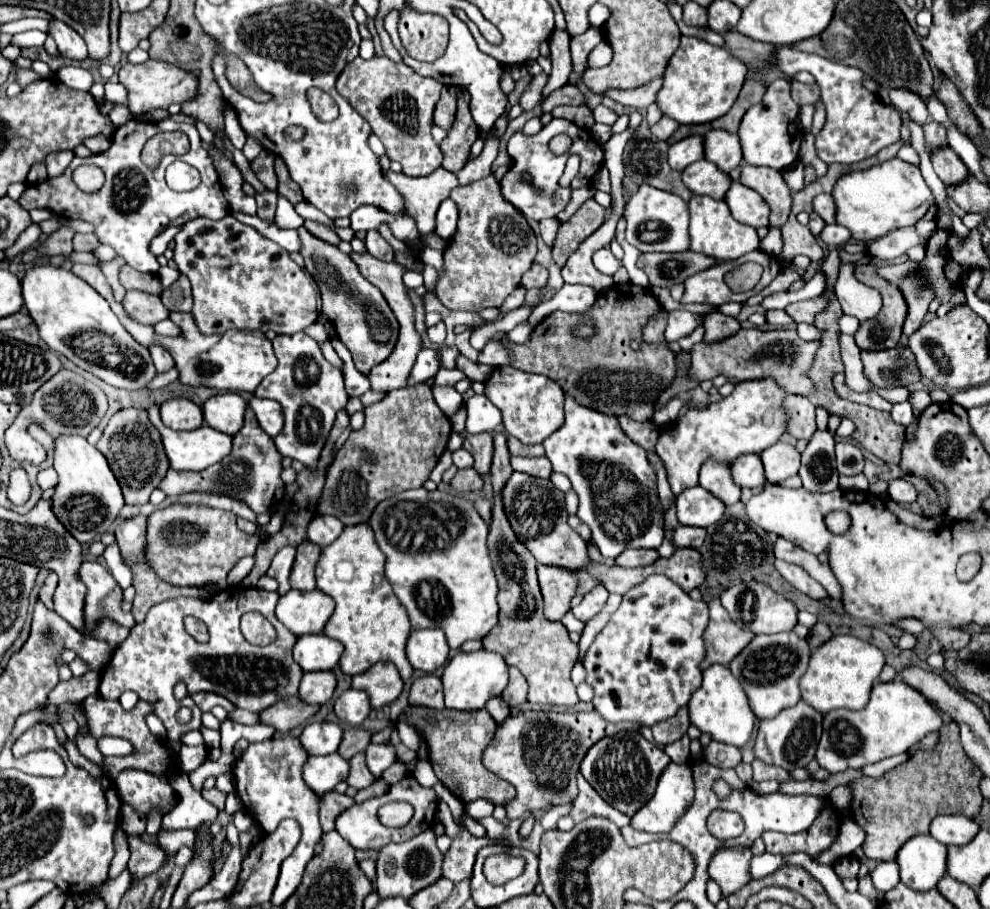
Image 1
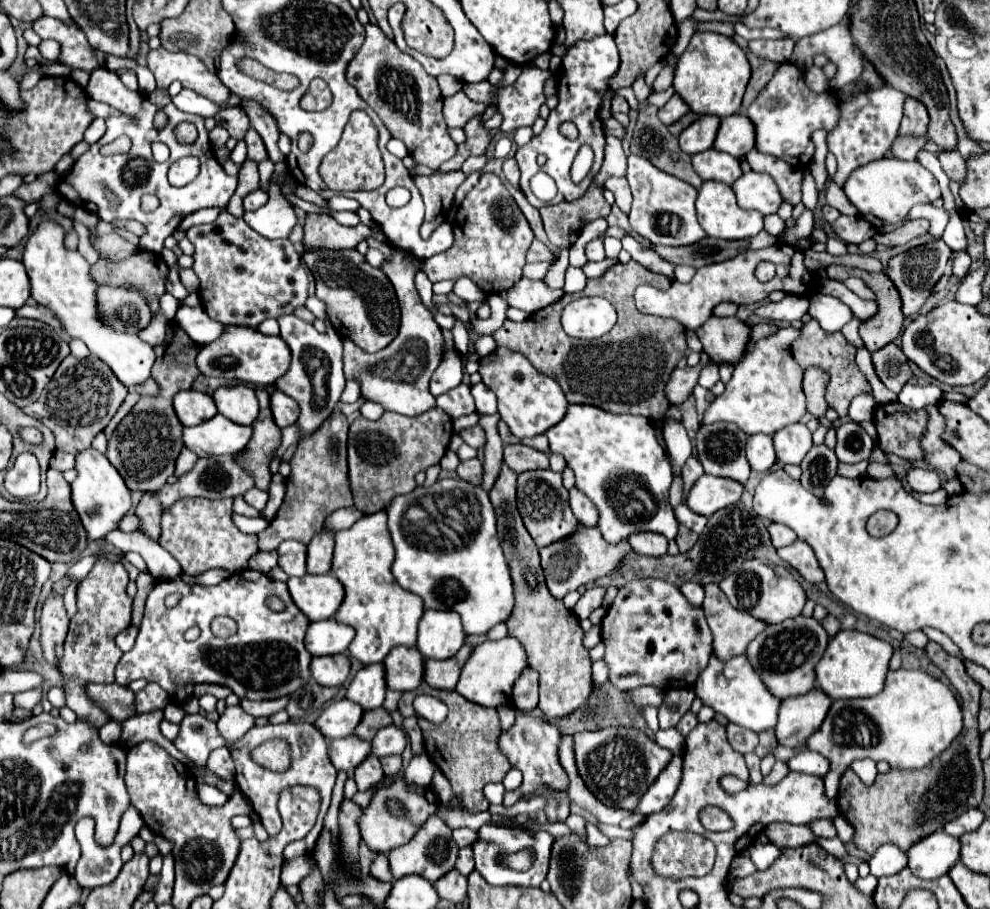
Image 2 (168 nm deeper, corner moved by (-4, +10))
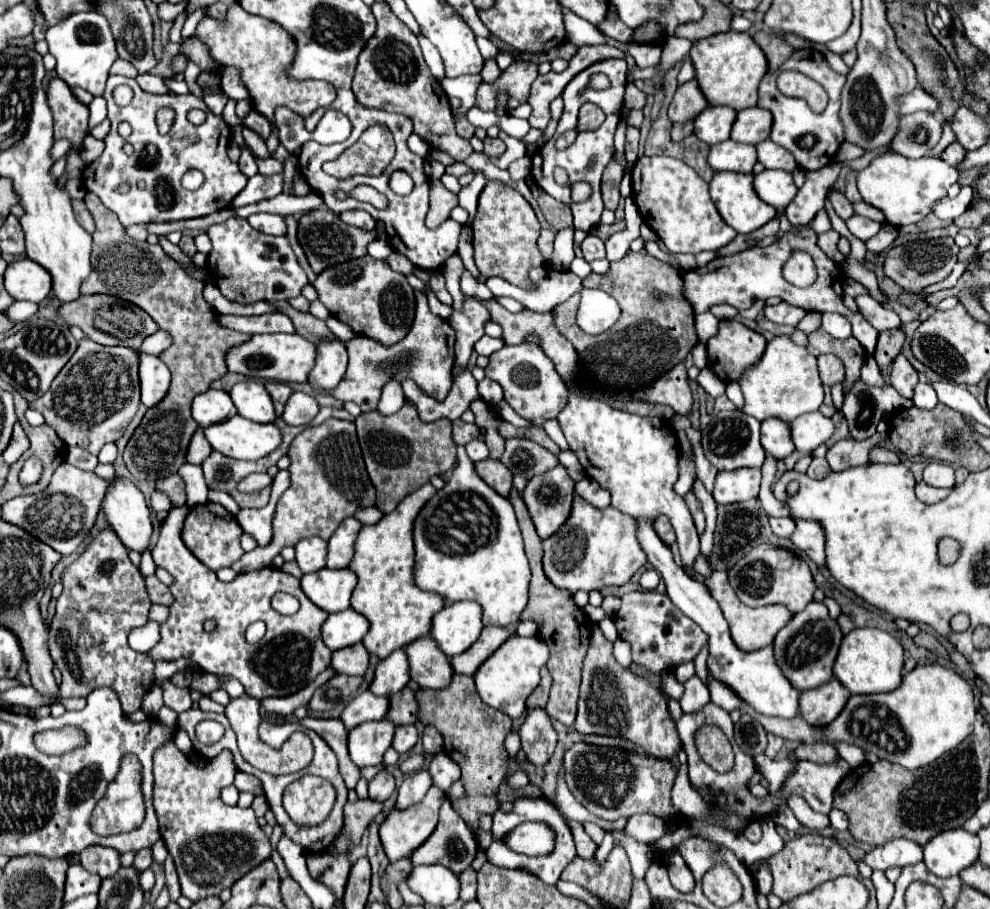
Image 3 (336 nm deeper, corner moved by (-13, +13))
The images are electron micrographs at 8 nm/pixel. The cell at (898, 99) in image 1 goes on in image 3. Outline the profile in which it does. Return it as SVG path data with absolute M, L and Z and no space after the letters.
M914 112L900 120L890 148L906 158L928 156L942 136L942 122L926 112Z

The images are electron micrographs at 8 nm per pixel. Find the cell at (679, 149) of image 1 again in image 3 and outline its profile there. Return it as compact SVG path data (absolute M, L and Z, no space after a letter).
M708 106L694 118L694 134L708 146L720 144L730 138L736 112L730 106Z

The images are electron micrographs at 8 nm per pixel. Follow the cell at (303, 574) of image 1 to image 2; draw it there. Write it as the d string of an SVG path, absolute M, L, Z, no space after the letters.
M325 529L307 547L307 573L321 575L331 571L333 561L333 547L335 547L335 533Z

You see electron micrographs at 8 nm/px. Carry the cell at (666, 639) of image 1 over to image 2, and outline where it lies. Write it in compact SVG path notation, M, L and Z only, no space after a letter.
M635 579L621 587L613 605L607 609L607 615L601 621L601 639L607 647L605 661L611 667L609 679L621 691L631 691L641 685L657 685L663 691L693 687L713 651L713 637L703 611L691 607L685 597L677 593L677 585L661 579Z

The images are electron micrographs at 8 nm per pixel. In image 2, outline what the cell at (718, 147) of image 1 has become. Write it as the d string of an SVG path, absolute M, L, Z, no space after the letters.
M731 115L721 119L721 127L715 139L719 151L731 153L737 159L743 159L755 147L755 125L747 115Z

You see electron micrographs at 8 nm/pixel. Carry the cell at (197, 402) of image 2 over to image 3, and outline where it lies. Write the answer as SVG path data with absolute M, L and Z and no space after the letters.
M206 390L198 394L192 402L192 418L200 424L200 428L208 428L212 424L224 422L236 414L236 406L232 404L228 392L224 390Z

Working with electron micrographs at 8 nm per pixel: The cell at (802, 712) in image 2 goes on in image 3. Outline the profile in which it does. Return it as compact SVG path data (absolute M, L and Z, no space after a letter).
M832 678L830 682L800 694L800 716L812 726L830 724L846 704L850 692Z

